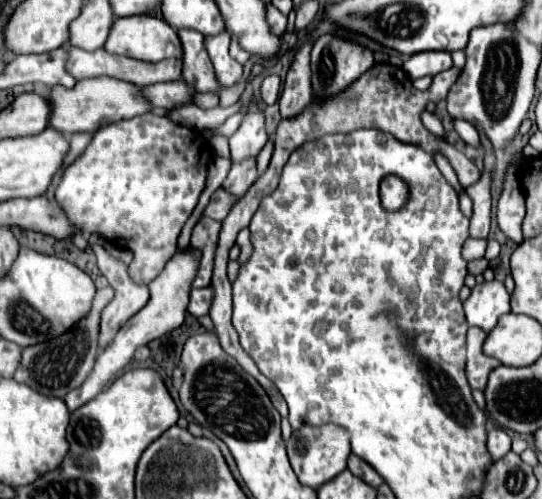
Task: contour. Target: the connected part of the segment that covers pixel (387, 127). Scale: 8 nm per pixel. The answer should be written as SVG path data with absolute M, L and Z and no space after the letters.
M375 64L371 70L367 70L357 82L353 82L343 94L337 94L335 98L329 98L327 102L321 102L321 104L313 104L303 112L299 114L297 118L291 118L291 120L281 120L279 126L277 126L277 132L275 132L275 152L273 152L273 158L271 158L271 164L269 168L265 170L265 174L261 174L253 186L247 190L247 194L231 208L231 212L227 214L227 218L223 220L223 228L219 232L219 246L217 246L217 252L215 252L215 266L213 266L213 278L211 278L211 288L213 288L213 302L211 302L211 310L209 310L209 316L215 324L215 330L217 330L217 336L221 340L221 346L227 354L231 354L253 378L257 378L257 382L265 388L265 392L269 394L273 406L277 408L277 412L281 414L281 418L287 418L287 404L283 402L283 396L275 390L275 384L269 380L269 378L263 378L263 374L259 374L255 362L251 362L249 354L239 346L239 338L237 338L237 332L231 324L231 282L227 278L227 262L229 262L229 250L231 246L235 244L235 238L237 238L237 232L245 226L249 226L249 220L251 216L255 214L259 202L263 200L263 196L271 194L279 182L279 176L281 176L281 170L285 166L285 162L289 160L291 152L295 152L299 146L303 146L305 142L313 142L313 140L319 140L327 134L335 134L335 132L353 132L353 130L361 130L361 128L377 128L377 130L383 130L383 132L389 132L393 134L397 140L401 142L407 142L407 144L415 144L419 148L423 148L425 152L429 154L435 154L437 150L441 150L451 166L455 168L457 172L457 178L461 182L463 188L475 184L479 178L481 178L481 170L459 150L455 150L451 144L439 140L435 134L431 134L423 124L421 124L421 118L419 114L425 110L425 104L427 100L445 100L447 98L447 92L449 88L453 86L455 78L459 78L461 74L461 68L453 66L451 70L447 72L441 72L439 76L433 78L433 84L429 90L425 92L419 92L411 86L407 74L397 68L397 66L391 66L391 64Z

